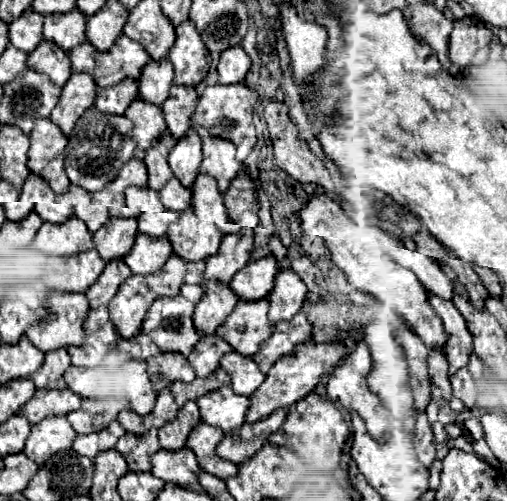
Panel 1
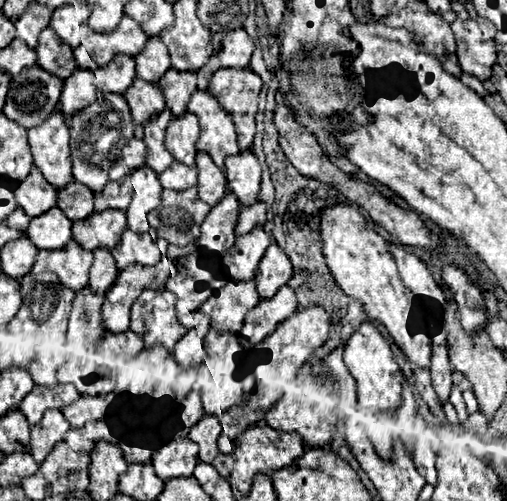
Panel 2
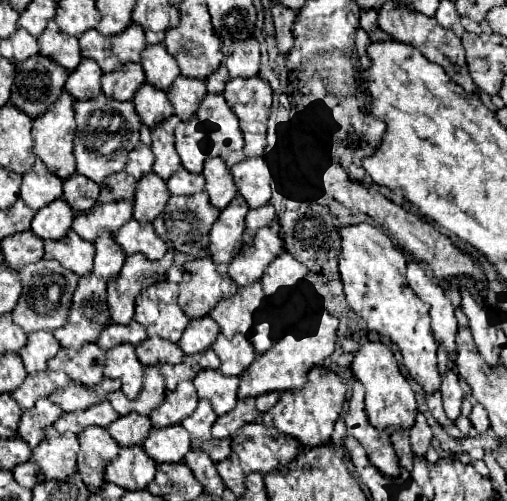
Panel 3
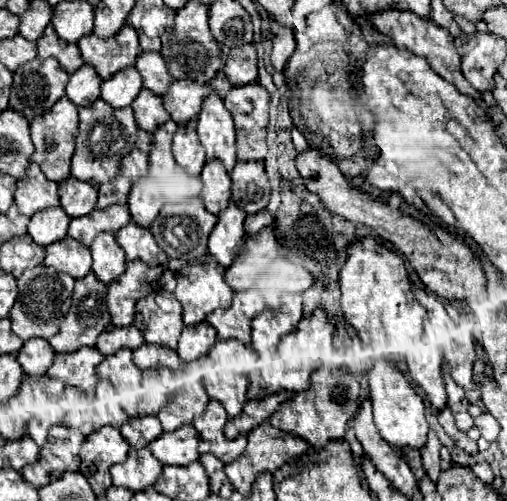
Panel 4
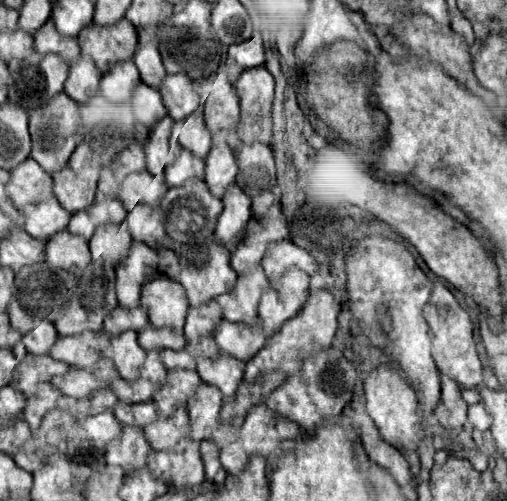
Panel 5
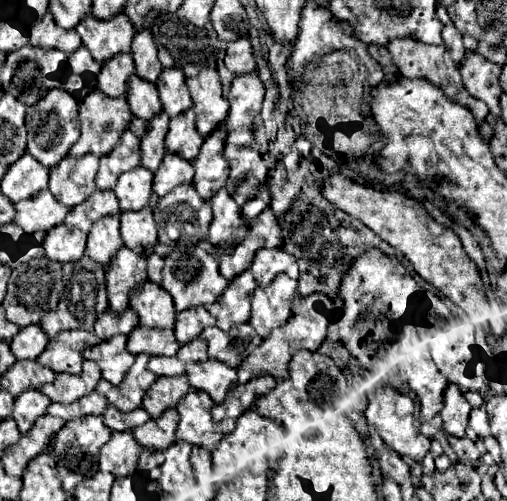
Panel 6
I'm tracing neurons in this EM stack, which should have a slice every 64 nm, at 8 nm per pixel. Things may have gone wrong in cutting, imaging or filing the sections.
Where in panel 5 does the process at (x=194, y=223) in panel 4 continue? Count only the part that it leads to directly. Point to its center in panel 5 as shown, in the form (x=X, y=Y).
(x=190, y=212)

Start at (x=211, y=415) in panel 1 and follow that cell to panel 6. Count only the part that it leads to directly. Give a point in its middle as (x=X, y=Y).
(x=217, y=380)

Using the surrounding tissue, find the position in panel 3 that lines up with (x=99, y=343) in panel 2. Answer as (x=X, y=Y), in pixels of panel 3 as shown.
(x=104, y=334)

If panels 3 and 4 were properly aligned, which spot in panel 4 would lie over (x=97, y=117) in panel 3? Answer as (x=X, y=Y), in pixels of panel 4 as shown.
(x=95, y=126)

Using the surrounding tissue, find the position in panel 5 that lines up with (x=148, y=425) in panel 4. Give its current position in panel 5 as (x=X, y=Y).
(x=143, y=413)

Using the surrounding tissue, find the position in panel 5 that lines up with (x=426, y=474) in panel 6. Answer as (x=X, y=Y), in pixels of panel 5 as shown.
(x=424, y=471)

